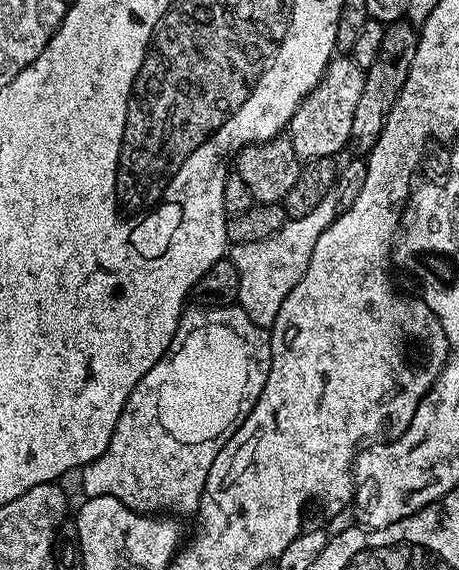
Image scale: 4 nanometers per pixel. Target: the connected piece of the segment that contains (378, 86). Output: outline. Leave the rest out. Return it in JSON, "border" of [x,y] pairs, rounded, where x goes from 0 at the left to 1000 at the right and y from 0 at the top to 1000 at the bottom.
{"border":[[[887,35],[839,44],[824,98],[815,98],[815,112],[806,112],[806,119],[793,126],[789,168],[780,175],[780,189],[771,195],[771,211],[763,223],[763,256],[776,267],[800,267],[815,260],[815,253],[824,253],[824,239],[832,239],[841,204],[850,204],[850,189],[858,189],[858,175],[876,147],[885,147],[885,133],[893,126],[913,68],[908,47]]]}

